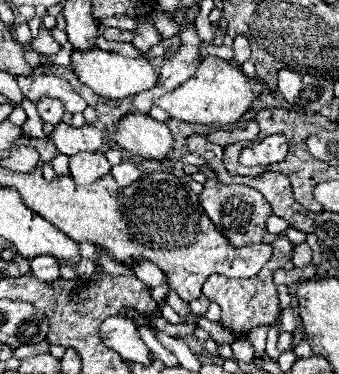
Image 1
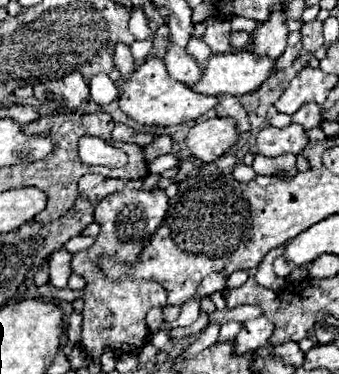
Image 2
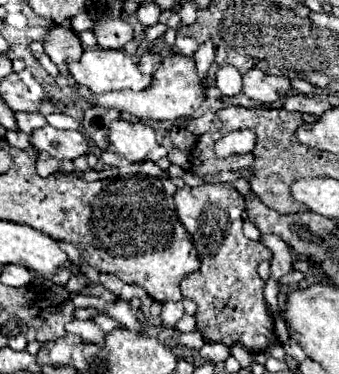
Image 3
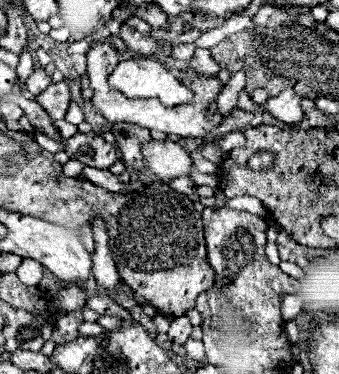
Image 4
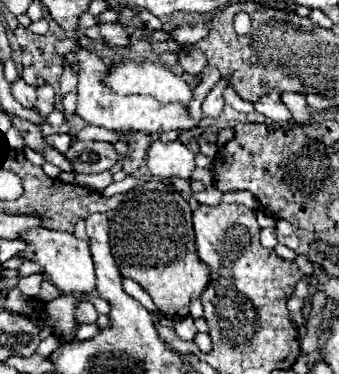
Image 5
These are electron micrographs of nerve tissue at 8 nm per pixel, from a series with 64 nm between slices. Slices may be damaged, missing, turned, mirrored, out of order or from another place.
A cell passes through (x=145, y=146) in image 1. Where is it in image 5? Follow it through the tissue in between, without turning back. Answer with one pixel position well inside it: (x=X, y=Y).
(x=169, y=160)

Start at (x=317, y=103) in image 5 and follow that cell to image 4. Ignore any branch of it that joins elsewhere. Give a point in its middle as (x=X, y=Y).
(x=329, y=107)

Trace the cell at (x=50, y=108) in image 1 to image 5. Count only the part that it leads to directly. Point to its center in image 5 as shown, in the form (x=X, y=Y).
(x=61, y=142)

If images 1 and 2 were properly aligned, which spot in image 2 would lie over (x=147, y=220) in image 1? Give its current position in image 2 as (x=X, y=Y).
(x=222, y=226)

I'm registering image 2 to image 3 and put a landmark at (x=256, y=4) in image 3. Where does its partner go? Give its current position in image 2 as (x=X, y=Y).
(x=71, y=10)

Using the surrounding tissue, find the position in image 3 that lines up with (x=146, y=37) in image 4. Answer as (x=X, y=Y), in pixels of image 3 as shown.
(x=110, y=28)

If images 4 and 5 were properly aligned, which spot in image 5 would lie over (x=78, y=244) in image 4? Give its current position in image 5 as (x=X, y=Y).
(x=79, y=248)

